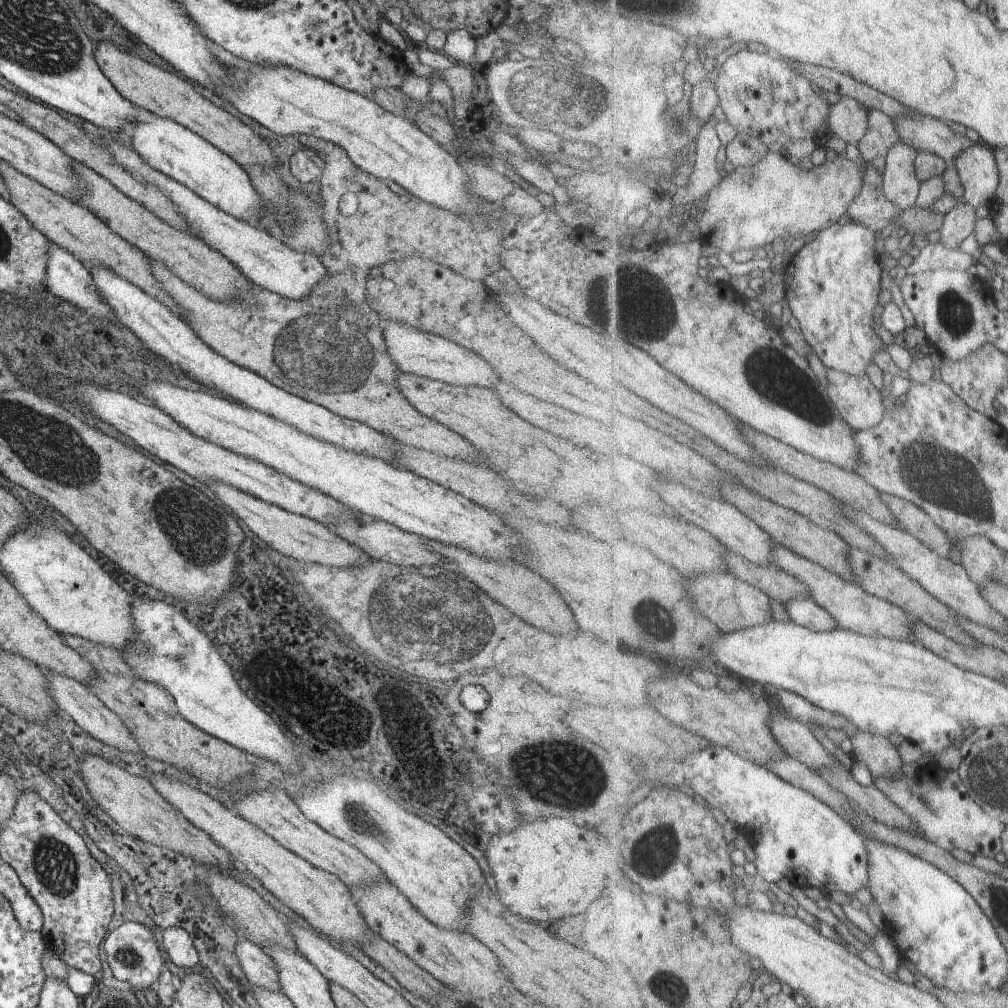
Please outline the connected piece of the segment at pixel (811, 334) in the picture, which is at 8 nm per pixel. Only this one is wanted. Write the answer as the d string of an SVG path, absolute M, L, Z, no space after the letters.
M850 221L849 223L836 223L830 228L814 235L813 239L794 256L792 264L785 270L785 283L790 307L797 317L808 342L816 348L819 358L827 368L849 372L856 376L867 374L868 368L874 360L890 347L882 340L876 330L881 328L882 316L876 314L882 294L882 280L884 268L880 264L878 253L878 234L873 228L864 223Z

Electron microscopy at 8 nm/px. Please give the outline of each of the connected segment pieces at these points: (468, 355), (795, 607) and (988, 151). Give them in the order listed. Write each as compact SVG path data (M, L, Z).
M396 320L383 321L382 332L388 354L403 374L412 373L435 381L442 381L452 386L463 387L490 386L496 380L494 370L488 368L484 358L440 335L410 328L406 324L396 322Z
M814 598L792 600L786 607L792 620L812 630L829 633L842 628L834 614Z
M982 141L965 150L952 162L966 185L966 198L976 208L991 206L1001 189L1001 165L996 149Z

